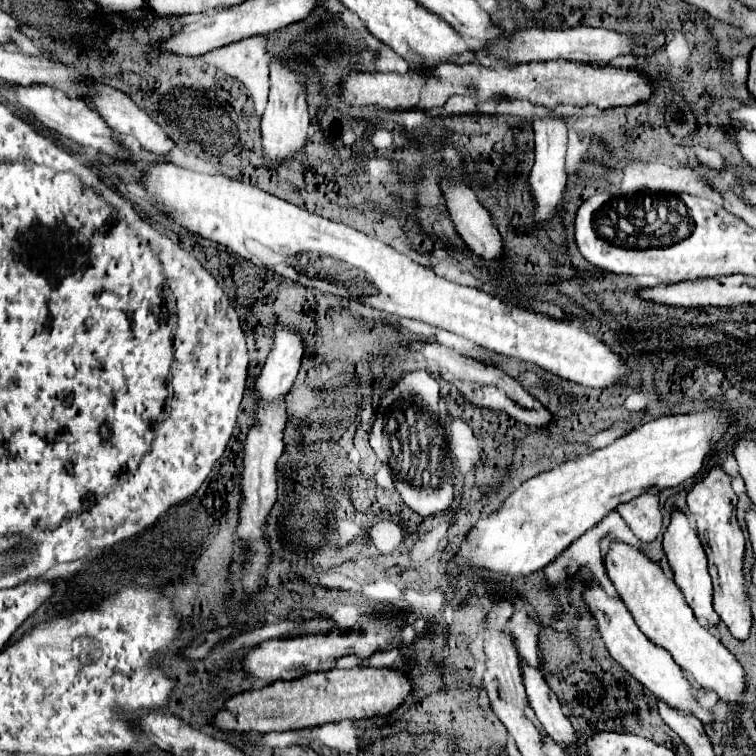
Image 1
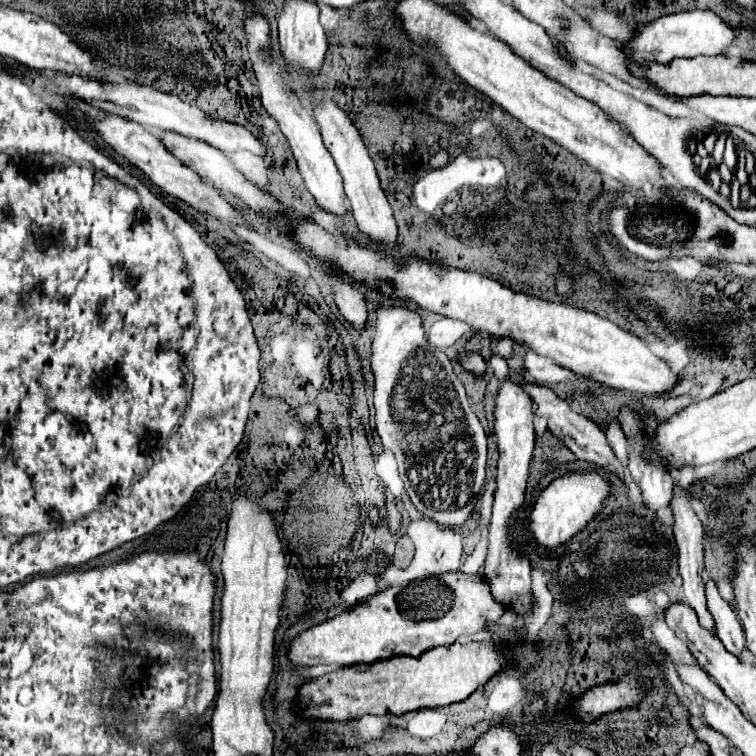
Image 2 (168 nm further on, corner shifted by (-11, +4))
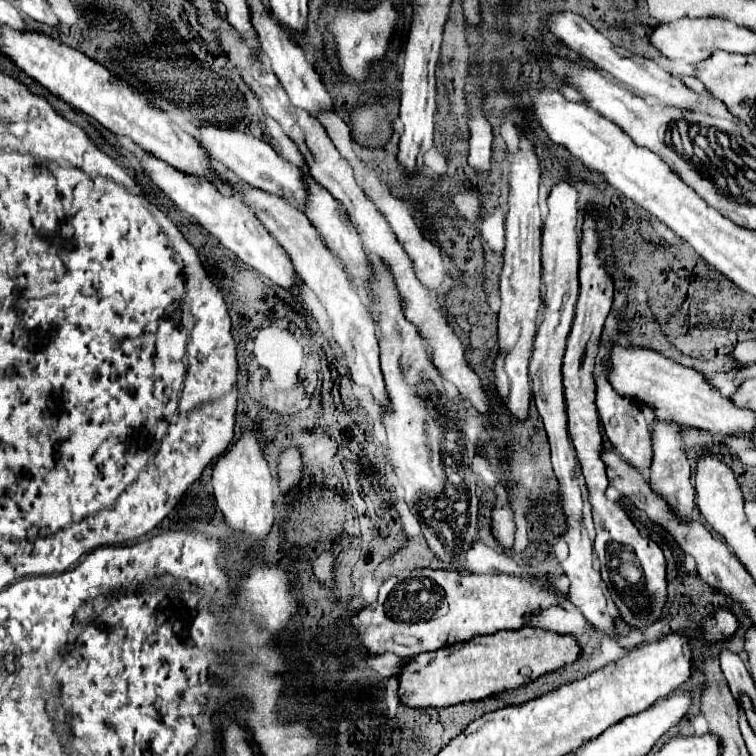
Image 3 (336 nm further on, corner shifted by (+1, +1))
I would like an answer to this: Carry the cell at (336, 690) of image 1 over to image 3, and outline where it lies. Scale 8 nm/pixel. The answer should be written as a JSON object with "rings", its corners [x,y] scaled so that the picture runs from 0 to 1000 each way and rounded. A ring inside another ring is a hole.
{"rings":[[[690,829],[685,835],[659,835],[653,840],[635,840],[614,851],[601,851],[595,856],[569,861],[569,864],[556,864],[545,869],[545,874],[532,885],[529,890],[529,927],[540,935],[590,935],[590,933],[603,933],[603,930],[616,930],[616,927],[635,927],[651,919],[659,919],[672,911],[683,911],[688,906],[696,906],[714,893],[730,890],[743,885],[746,880],[759,877],[770,864],[770,856],[757,840],[741,840],[728,832],[717,829]]]}

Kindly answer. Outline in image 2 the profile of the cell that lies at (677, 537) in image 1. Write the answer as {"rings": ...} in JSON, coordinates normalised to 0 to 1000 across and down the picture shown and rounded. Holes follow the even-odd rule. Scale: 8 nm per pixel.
{"rings":[[[942,765],[934,767],[934,799],[937,799],[937,807],[944,817],[944,831],[947,831],[947,839],[952,844],[952,849],[958,852],[958,857],[963,862],[979,868],[979,862],[984,857],[981,825],[976,823],[966,799],[952,788],[952,783],[947,778],[947,770]]]}

